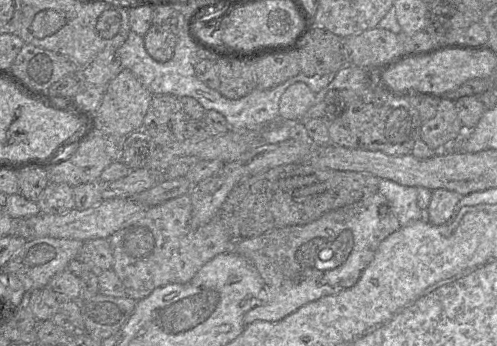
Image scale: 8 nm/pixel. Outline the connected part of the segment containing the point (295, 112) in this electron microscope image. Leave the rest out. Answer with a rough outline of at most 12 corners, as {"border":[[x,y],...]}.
{"border":[[303,82],[289,86],[279,104],[283,120],[304,121],[316,93]]}

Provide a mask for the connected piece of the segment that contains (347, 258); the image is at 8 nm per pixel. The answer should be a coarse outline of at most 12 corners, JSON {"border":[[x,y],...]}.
{"border":[[376,192],[233,241],[280,321],[352,287],[400,228]]}

